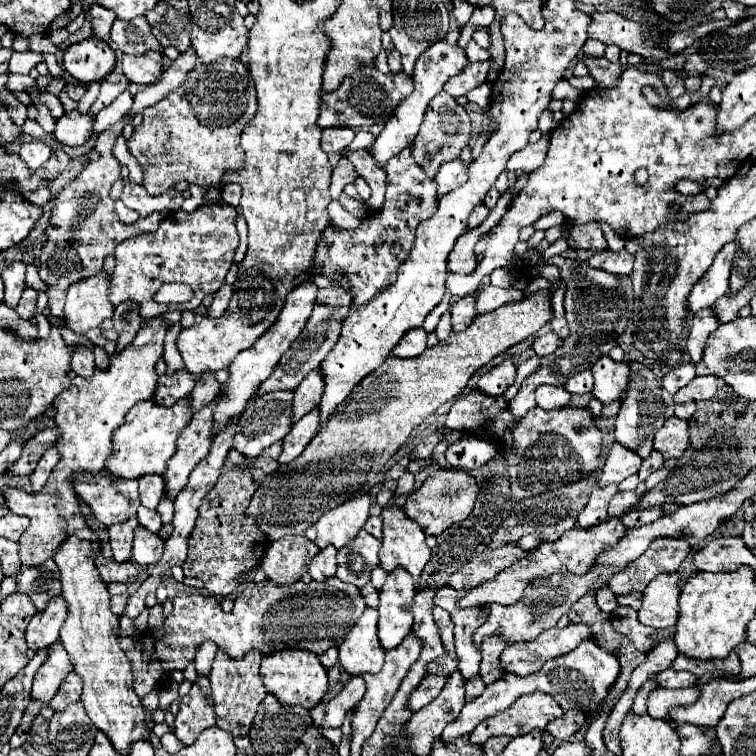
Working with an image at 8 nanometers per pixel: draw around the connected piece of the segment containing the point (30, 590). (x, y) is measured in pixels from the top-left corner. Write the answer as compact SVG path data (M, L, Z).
M47 559L45 563L37 567L21 567L21 573L17 575L17 591L31 597L37 611L45 611L47 603L61 595L61 573L59 567L53 563L53 559Z

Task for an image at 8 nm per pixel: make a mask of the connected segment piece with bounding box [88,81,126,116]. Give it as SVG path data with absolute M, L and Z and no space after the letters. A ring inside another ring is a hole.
M103 81L100 88L100 93L89 110L88 114L96 116L98 112L105 106L113 102L123 91L126 90L126 82L111 83Z

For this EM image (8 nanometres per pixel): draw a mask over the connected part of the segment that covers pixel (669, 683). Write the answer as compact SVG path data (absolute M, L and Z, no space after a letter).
M673 669L659 673L657 679L659 679L661 687L693 687L699 681L699 677L693 673L681 673L681 671L673 671Z

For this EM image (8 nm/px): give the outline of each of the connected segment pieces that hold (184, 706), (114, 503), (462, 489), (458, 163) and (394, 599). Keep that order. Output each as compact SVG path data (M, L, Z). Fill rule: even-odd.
M193 685L189 695L183 699L185 703L181 701L179 713L175 719L175 735L185 745L189 745L189 737L199 737L203 729L209 729L215 725L215 713L213 713L213 701L201 695L199 685Z
M101 471L95 477L93 475L77 475L75 477L75 493L91 507L93 515L107 527L113 523L123 523L137 515L137 507L139 507L137 481L113 479L113 475L109 475L107 471Z
M457 469L437 471L437 475L427 479L419 491L411 493L411 497L405 503L405 515L413 519L425 531L425 535L441 535L453 523L469 517L477 495L479 495L479 485L467 473L457 471Z
M461 159L441 163L441 167L435 175L439 197L443 197L445 193L449 193L455 187L459 187L461 183L465 183L465 179L469 179L469 173L467 173L467 165Z
M393 571L379 593L379 643L383 651L395 649L413 627L413 605L415 585L407 571Z

